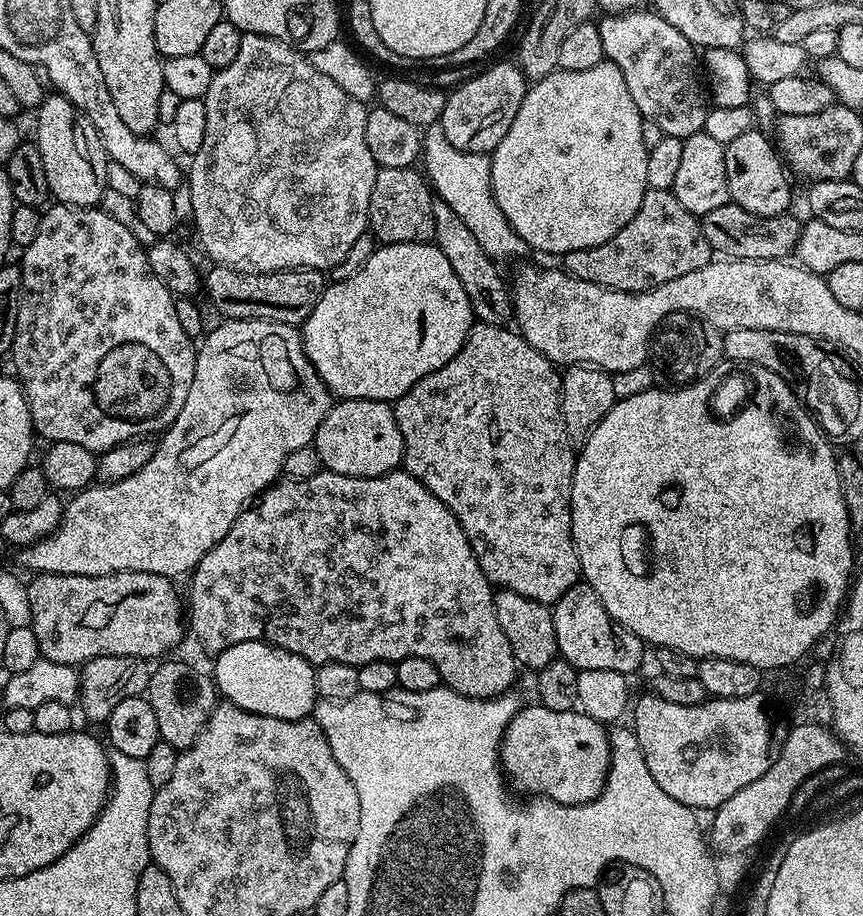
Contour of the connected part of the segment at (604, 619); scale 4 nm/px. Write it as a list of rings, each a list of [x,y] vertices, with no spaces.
[[[586,583],[575,584],[558,598],[552,608],[554,634],[558,638],[558,653],[579,671],[612,670],[632,674],[644,660],[646,645],[631,632],[610,618],[602,598]]]

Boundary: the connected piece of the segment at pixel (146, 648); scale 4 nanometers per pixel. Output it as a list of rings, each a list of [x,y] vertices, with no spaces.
[[[49,572],[44,573],[37,573],[36,575],[33,575],[29,582],[27,583],[27,593],[29,595],[29,603],[30,603],[30,614],[31,614],[31,620],[32,620],[32,629],[35,632],[35,636],[38,638],[38,644],[39,644],[39,652],[41,654],[41,657],[43,659],[46,659],[48,661],[52,662],[58,662],[60,665],[70,665],[72,667],[77,667],[80,665],[83,665],[84,662],[93,660],[96,657],[108,657],[108,656],[136,656],[139,660],[147,660],[149,662],[155,661],[157,658],[163,657],[165,654],[163,652],[168,652],[171,650],[172,647],[175,646],[176,643],[179,642],[180,639],[183,638],[184,632],[186,636],[186,608],[185,605],[182,603],[182,596],[180,593],[180,596],[178,593],[176,593],[176,588],[171,579],[166,576],[159,576],[158,574],[150,574],[149,572],[111,572],[109,575],[98,575],[98,576],[90,576],[90,575],[60,575],[60,574],[50,574]]]

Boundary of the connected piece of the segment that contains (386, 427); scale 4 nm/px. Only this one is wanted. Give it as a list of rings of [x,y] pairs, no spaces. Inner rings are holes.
[[[340,400],[322,418],[314,447],[321,465],[329,472],[374,478],[397,471],[404,463],[402,430],[398,430],[396,413],[387,400]]]

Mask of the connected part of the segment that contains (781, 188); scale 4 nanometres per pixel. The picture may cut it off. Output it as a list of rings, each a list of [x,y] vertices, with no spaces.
[[[753,130],[734,138],[734,142],[724,145],[724,157],[728,199],[731,203],[762,218],[782,216],[791,209],[788,208],[792,204],[792,188],[788,185],[789,173],[775,143],[765,133]]]

